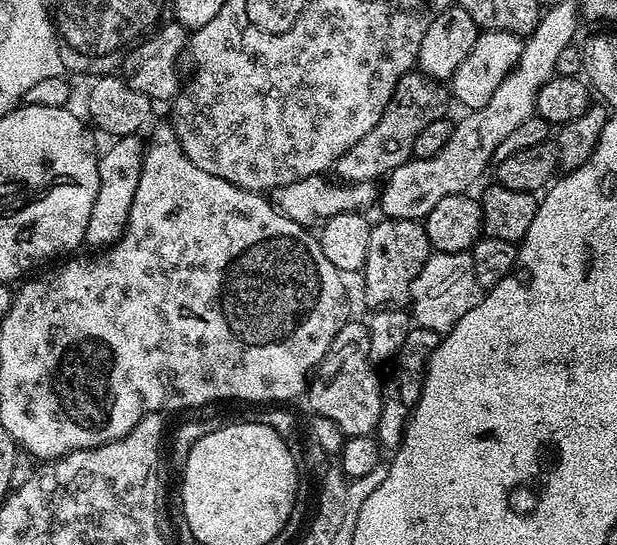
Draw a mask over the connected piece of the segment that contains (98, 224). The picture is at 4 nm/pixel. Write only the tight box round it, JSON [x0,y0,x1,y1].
[84,135,145,249]

